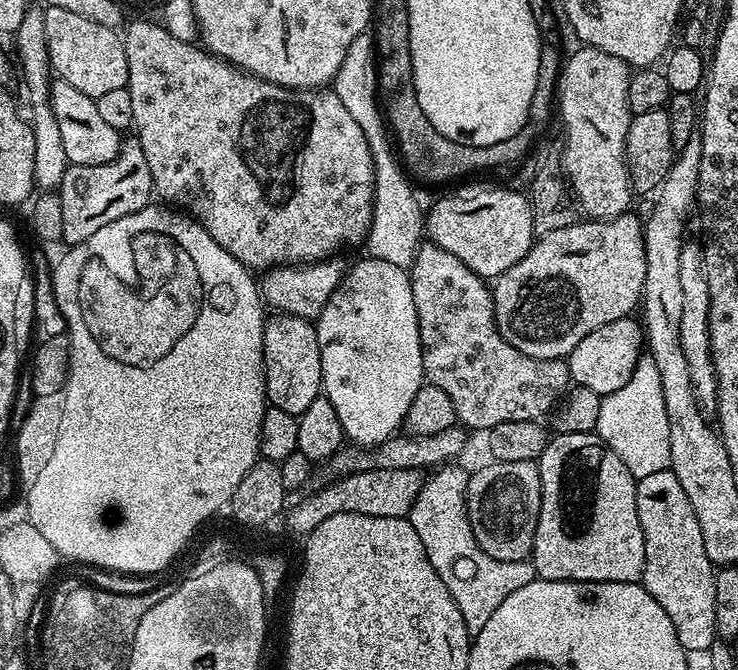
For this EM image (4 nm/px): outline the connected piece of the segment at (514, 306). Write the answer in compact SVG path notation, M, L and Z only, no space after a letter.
M632 215L616 216L613 220L584 218L564 229L551 230L533 243L526 258L495 277L491 289L496 329L514 350L522 350L522 354L539 360L563 360L586 334L594 334L598 326L632 316L635 308L637 311L646 282L646 246L641 217Z

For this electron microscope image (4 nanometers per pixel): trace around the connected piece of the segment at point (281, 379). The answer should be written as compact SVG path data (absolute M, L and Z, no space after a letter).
M272 314L267 317L264 326L264 391L271 407L286 410L286 414L300 417L322 395L322 354L318 350L318 334L313 321L297 316Z

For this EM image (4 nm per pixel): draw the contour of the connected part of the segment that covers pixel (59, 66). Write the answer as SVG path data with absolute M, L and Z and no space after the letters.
M45 7L46 46L50 50L53 73L70 82L74 90L93 98L110 90L128 87L128 63L124 41L113 29L92 22L67 10Z

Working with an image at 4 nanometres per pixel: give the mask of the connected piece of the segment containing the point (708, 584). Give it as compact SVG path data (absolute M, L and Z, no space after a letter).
M658 470L658 474L646 474L636 481L638 522L642 522L642 534L646 546L644 578L642 586L666 610L666 618L674 622L678 642L689 654L707 653L717 643L715 624L715 580L717 569L706 554L702 542L702 526L694 518L690 498L670 470Z

